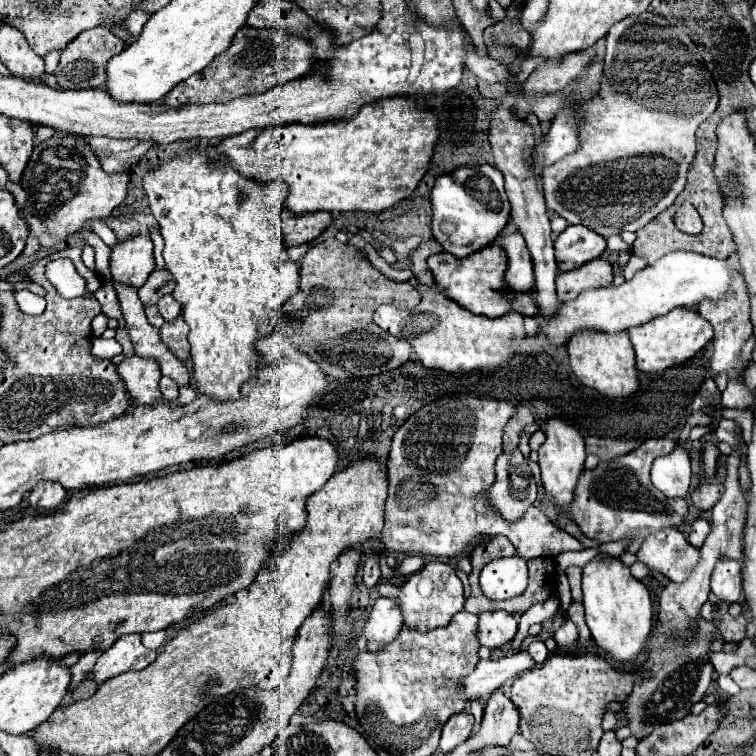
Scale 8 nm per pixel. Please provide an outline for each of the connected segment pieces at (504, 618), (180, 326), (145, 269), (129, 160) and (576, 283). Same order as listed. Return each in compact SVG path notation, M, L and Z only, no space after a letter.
M486 612L480 614L478 640L488 648L502 648L516 636L518 622L510 612Z
M182 316L174 322L174 324L164 324L160 328L160 338L162 342L172 350L172 354L182 360L188 362L190 360L190 346L188 346L188 328L186 322L182 320Z
M134 236L126 242L118 242L110 254L112 280L124 286L142 288L154 270L152 240L150 236Z
M80 136L80 138L84 138L90 144L102 170L108 174L114 172L132 174L136 162L146 154L148 148L152 148L152 144L144 140L114 140L104 136Z
M596 258L582 264L576 270L560 272L556 276L556 294L560 302L574 300L582 290L588 288L606 288L612 284L612 266L610 262Z

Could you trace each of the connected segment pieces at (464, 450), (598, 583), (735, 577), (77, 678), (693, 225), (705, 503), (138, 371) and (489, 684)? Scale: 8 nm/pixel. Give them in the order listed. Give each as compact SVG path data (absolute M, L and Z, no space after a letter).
M460 394L424 406L398 428L398 432L392 438L392 448L388 456L388 500L386 524L382 530L382 542L390 552L422 554L452 560L464 558L472 552L474 546L498 534L510 538L510 542L518 548L522 560L546 554L558 556L564 550L584 550L580 540L552 524L550 518L534 505L528 508L526 516L522 516L522 520L518 520L516 524L504 524L502 520L498 520L498 516L494 516L492 508L486 508L484 490L494 482L494 462L498 454L502 454L502 432L514 416L516 406L506 400Z
M592 558L584 566L582 574L582 592L586 608L586 624L590 628L594 644L604 650L618 666L636 662L644 652L652 630L652 602L646 586L636 580L618 558L612 562Z
M718 560L718 568L712 572L712 594L718 602L734 604L742 598L742 578L740 578L740 562L736 560Z
M95 650L94 652L82 654L80 660L78 660L74 666L70 666L70 674L72 674L70 690L72 690L74 686L78 686L78 684L80 684L80 682L90 674L90 672L92 672L92 668L94 668L94 664L96 664L101 653L102 652L99 650Z
M684 202L676 212L676 228L680 228L686 234L698 234L702 232L702 220L696 212L696 208L690 202Z
M706 482L692 492L692 502L700 510L710 510L710 504L714 504L714 500L718 500L720 494L722 494L722 484Z
M142 356L124 358L116 366L116 372L126 386L126 396L130 398L130 406L124 410L124 416L140 406L154 408L162 402L162 392L158 388L162 374L158 372L158 364L154 360L146 360Z
M518 652L516 656L504 656L498 660L480 660L472 674L460 680L462 692L466 700L476 696L490 696L496 688L500 688L510 676L522 674L534 668L534 660L528 652Z

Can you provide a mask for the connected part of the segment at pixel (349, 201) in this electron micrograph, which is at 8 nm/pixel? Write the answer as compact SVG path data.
M386 98L366 104L350 120L246 130L220 140L216 148L244 178L258 184L286 180L290 212L318 212L314 216L282 212L280 226L290 248L318 238L330 226L334 212L382 212L408 198L430 166L436 140L438 118L430 110L420 110L414 100Z

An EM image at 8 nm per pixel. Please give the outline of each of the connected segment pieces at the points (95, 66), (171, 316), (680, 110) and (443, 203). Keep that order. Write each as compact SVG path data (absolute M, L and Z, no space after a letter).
M90 28L78 34L60 54L60 64L54 72L60 88L100 88L106 82L104 66L108 58L120 54L124 50L124 42L114 36L108 28Z
M170 294L158 300L158 310L160 310L164 322L174 322L180 316L180 312L182 312L180 310L180 304Z
M638 14L638 16L628 16L620 22L616 22L610 32L606 34L606 58L604 58L604 78L600 84L600 94L594 100L588 100L582 104L582 110L586 112L586 120L582 124L582 132L584 132L584 140L578 148L578 152L564 156L558 164L552 164L550 168L546 168L546 172L542 172L542 182L544 182L544 198L546 198L546 206L552 208L556 214L560 214L562 218L566 218L570 224L580 224L586 226L590 230L594 230L600 236L612 236L612 234L620 234L624 230L636 232L642 226L646 226L650 220L654 220L660 212L664 212L666 208L672 206L672 202L676 200L676 196L682 192L682 188L686 186L686 172L690 168L690 164L694 162L696 150L698 150L698 138L696 138L696 130L698 126L710 118L714 114L714 108L718 108L718 88L716 82L710 74L710 70L704 66L704 60L700 56L700 50L694 42L690 42L688 38L680 38L680 34L676 32L676 28L668 28L668 20L660 14Z
M460 166L450 174L438 176L432 194L432 234L434 240L458 258L488 246L510 218L510 202L504 192L502 174L488 166Z

